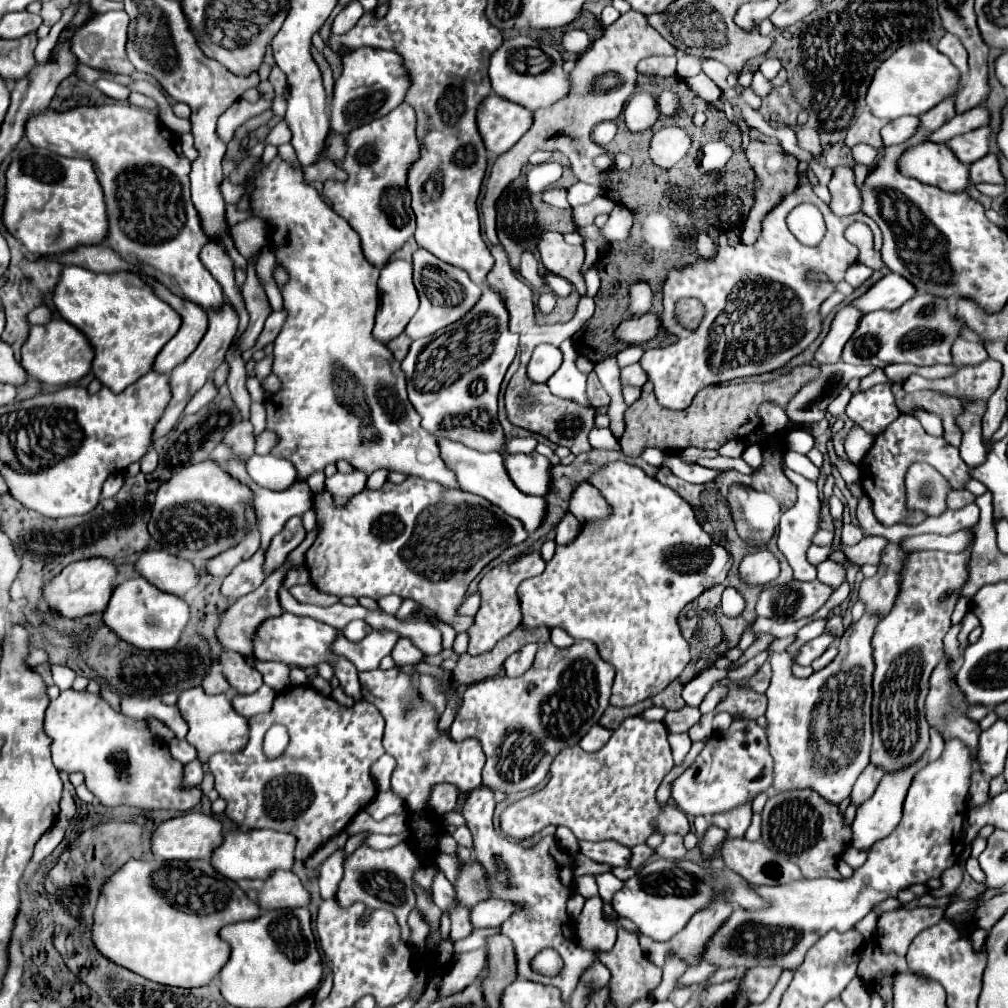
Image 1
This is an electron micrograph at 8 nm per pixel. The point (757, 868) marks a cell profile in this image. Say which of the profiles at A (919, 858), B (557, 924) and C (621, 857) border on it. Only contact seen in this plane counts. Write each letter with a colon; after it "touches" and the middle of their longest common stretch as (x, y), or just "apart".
A: touches (780, 884)
B: apart
C: apart

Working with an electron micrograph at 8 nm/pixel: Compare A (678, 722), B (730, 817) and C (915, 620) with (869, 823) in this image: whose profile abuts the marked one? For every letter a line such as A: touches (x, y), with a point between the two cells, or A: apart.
A: apart
B: apart
C: touches (904, 768)

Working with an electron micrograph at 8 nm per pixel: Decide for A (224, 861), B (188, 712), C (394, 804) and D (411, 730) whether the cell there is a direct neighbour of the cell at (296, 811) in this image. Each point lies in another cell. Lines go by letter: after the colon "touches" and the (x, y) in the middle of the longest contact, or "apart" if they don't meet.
A: touches (278, 831)
B: touches (235, 751)
C: touches (372, 799)
D: touches (384, 721)

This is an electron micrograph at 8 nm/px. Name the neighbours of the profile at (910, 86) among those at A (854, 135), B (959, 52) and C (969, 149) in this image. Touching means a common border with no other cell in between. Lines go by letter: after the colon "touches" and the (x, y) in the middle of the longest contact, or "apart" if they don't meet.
A: touches (876, 116)
B: touches (950, 61)
C: apart

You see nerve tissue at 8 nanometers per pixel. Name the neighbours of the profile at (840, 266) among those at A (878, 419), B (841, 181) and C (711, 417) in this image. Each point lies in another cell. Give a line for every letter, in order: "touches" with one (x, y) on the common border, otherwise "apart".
A: apart
B: touches (840, 215)
C: touches (667, 407)

